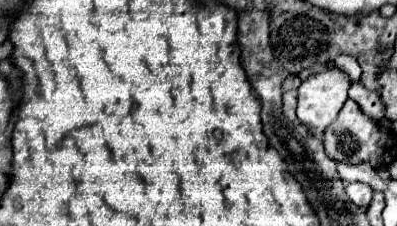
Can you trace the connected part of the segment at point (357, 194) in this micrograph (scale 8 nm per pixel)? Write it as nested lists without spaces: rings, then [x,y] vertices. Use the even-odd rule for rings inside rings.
[[[349,183],[345,187],[345,193],[347,193],[349,201],[357,207],[367,207],[369,201],[371,201],[371,195],[373,195],[371,187],[365,185],[365,183]]]

